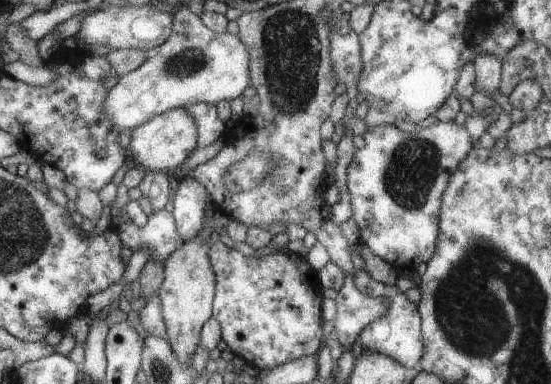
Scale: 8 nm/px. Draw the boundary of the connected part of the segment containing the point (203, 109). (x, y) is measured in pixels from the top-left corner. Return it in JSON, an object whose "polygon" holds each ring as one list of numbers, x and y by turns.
{"polygon":[[190,103,185,106,197,126,197,147,208,146,219,136,226,134,225,122,217,115,212,103]]}

